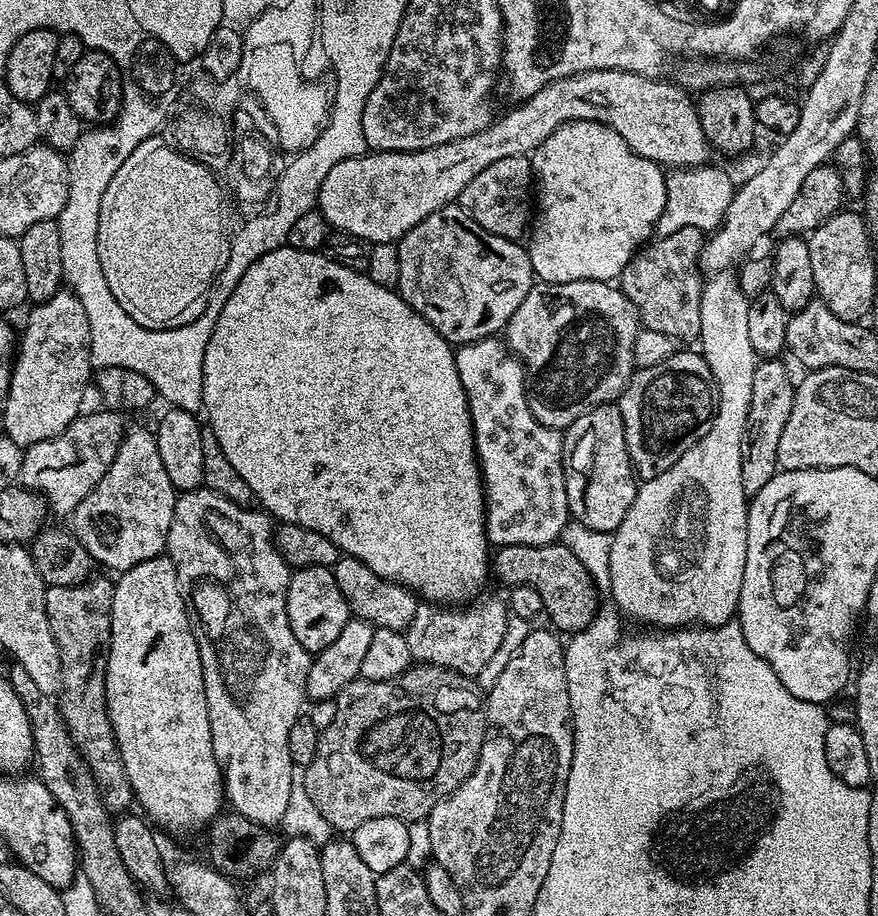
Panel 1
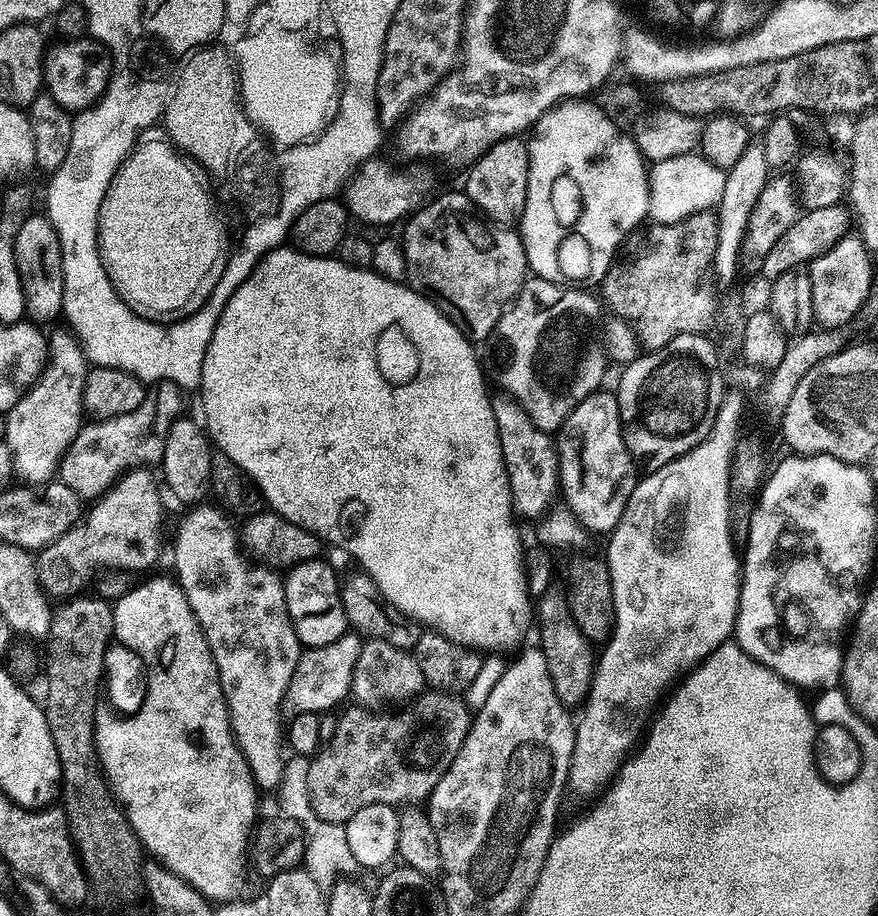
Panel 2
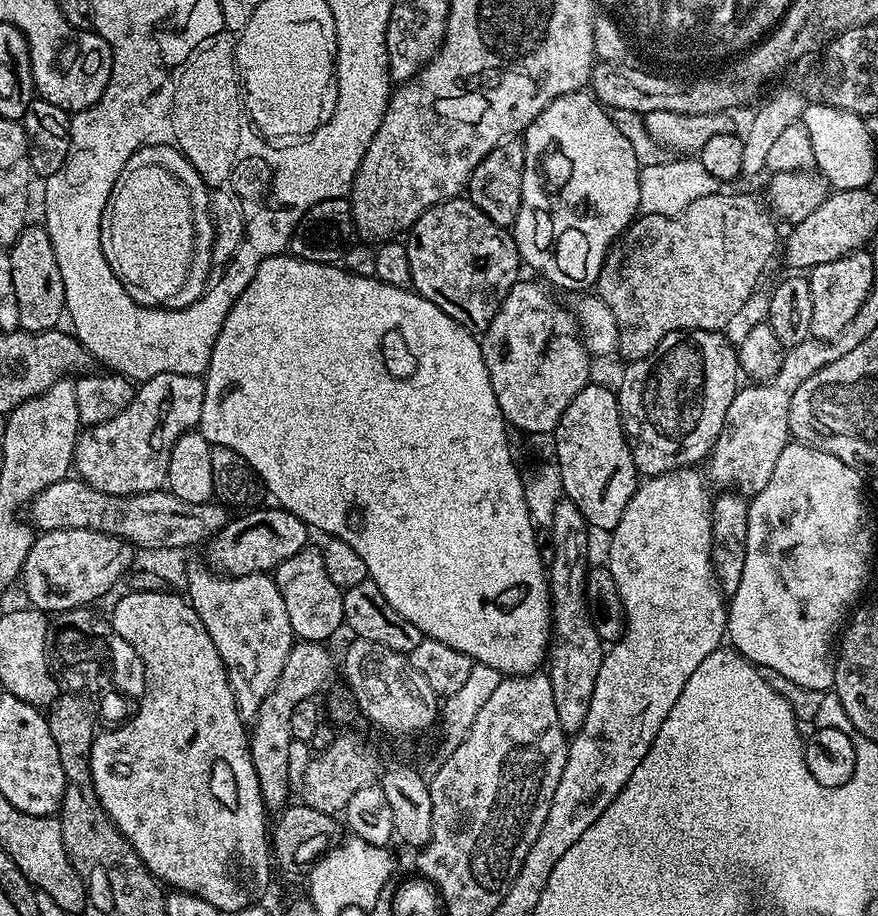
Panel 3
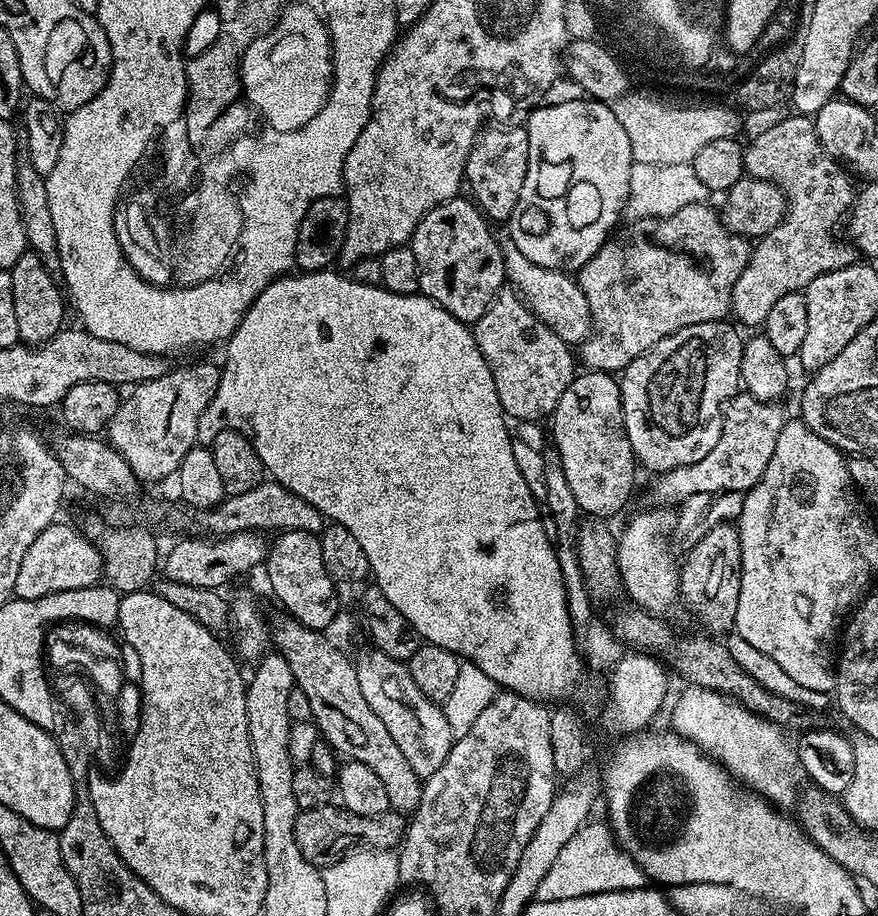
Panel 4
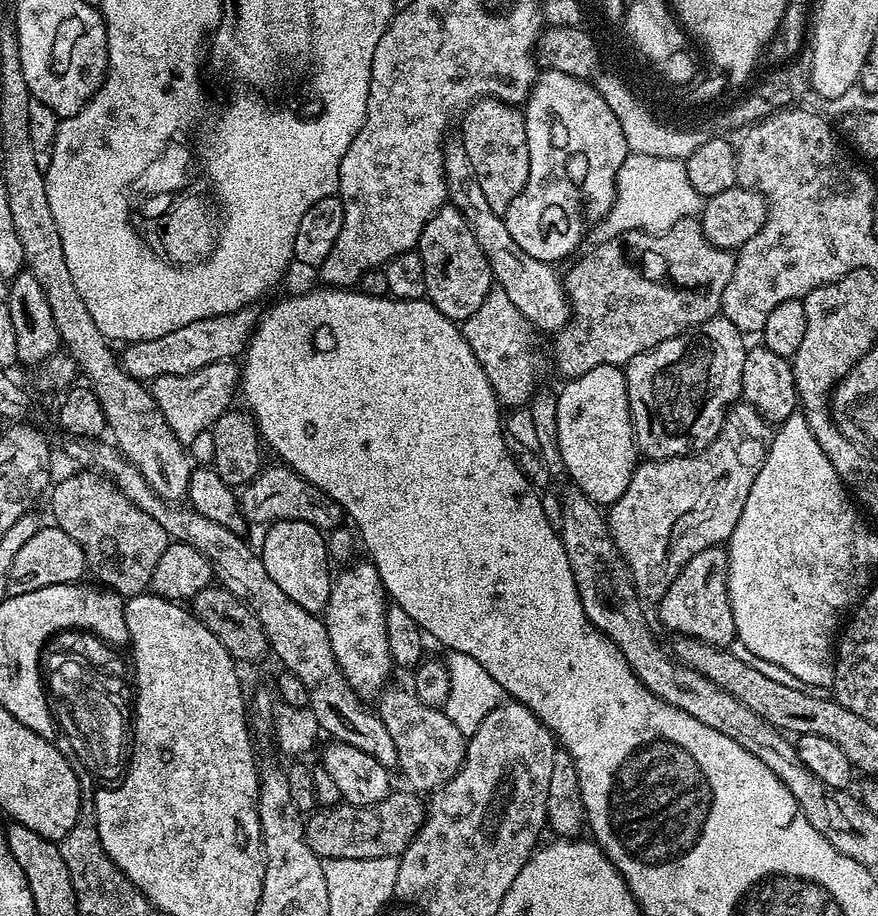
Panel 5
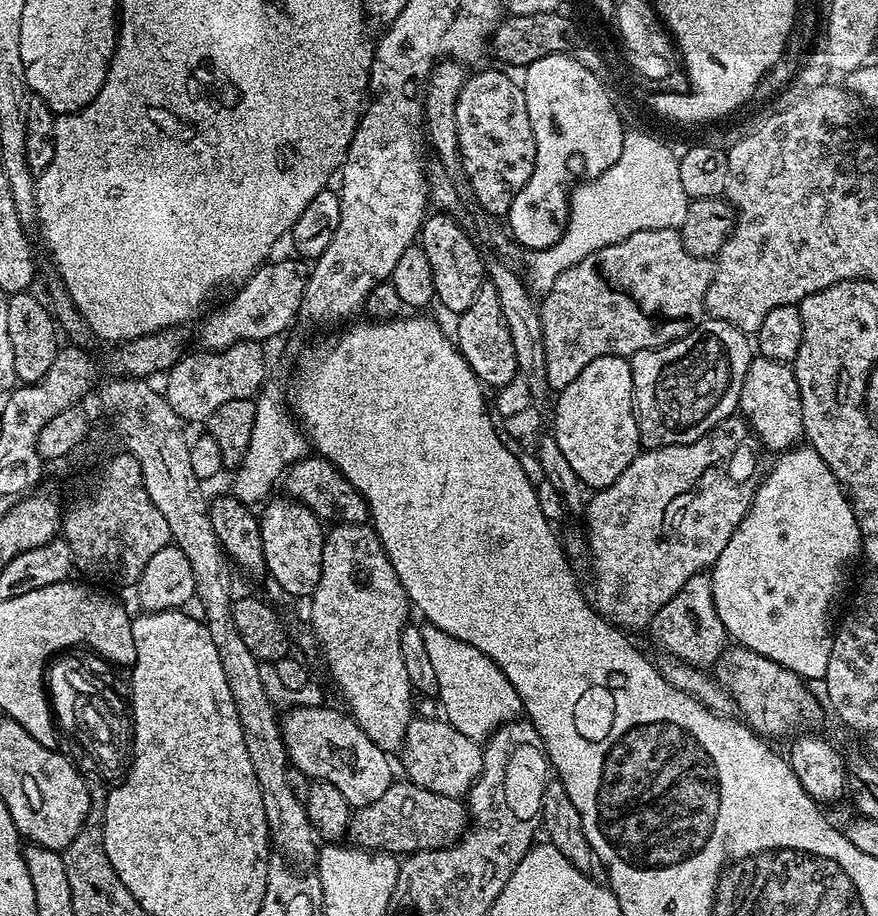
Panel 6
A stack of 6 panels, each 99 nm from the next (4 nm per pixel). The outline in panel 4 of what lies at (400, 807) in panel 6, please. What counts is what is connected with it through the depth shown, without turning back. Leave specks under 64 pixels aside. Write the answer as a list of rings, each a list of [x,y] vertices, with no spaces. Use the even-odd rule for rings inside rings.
[[[325,802],[316,808],[305,808],[296,819],[294,838],[298,842],[298,850],[302,850],[311,864],[337,864],[339,860],[355,852],[387,852],[403,841],[406,820],[401,813],[389,810],[381,816],[363,816],[347,812],[344,807],[333,804]]]

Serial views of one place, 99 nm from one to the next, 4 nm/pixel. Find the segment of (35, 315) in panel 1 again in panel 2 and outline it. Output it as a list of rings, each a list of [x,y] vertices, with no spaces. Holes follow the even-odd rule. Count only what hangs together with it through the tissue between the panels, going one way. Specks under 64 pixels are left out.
[[[71,331],[56,332],[46,340],[46,363],[40,377],[6,415],[6,434],[3,439],[12,452],[12,466],[17,477],[24,482],[48,482],[57,475],[60,458],[70,442],[79,434],[86,420],[84,410],[84,387],[89,370],[88,357],[85,356],[80,341]]]

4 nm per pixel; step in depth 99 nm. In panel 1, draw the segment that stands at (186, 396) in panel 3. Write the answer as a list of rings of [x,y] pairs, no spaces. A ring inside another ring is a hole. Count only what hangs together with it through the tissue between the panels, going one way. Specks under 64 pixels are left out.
[[[111,410],[99,411],[92,412],[89,416],[77,416],[73,424],[66,426],[66,430],[62,430],[62,434],[54,438],[27,445],[20,467],[19,483],[30,492],[40,493],[53,513],[75,512],[82,498],[86,498],[86,494],[90,494],[90,490],[98,486],[102,474],[106,474],[110,462],[114,462],[118,454],[126,431],[125,417]]]

